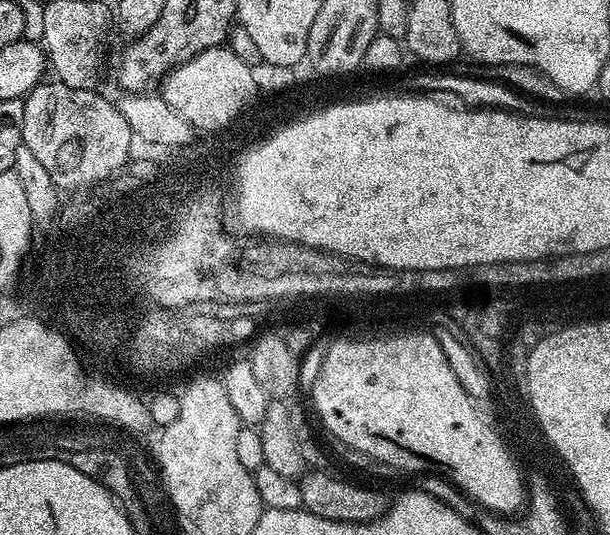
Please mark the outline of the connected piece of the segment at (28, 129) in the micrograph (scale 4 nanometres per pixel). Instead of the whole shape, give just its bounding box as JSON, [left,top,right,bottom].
[23,80,133,188]

